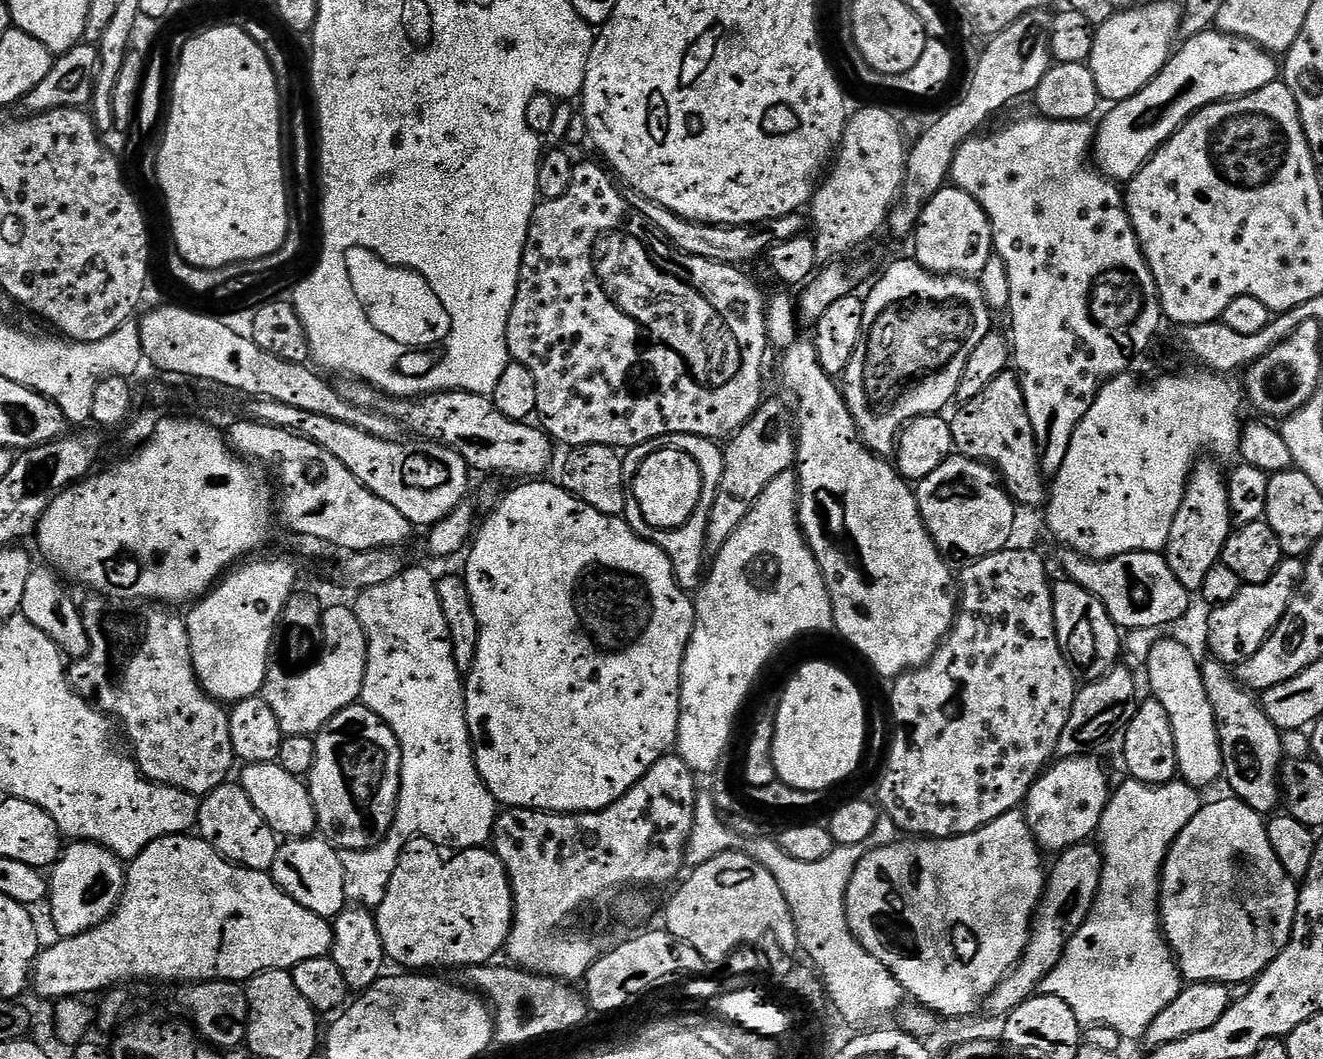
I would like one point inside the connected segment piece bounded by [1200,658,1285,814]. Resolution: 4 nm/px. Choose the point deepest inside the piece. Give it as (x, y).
(1251, 748)

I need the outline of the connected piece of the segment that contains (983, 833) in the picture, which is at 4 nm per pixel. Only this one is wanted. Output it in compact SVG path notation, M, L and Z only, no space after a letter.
M1020 810L1002 814L1002 818L994 818L994 822L965 836L956 836L953 840L897 839L895 844L882 846L870 854L866 854L866 858L862 858L862 862L858 862L858 870L854 870L854 878L850 878L850 886L846 890L848 925L858 938L860 945L874 958L878 958L878 962L882 962L882 966L886 966L886 970L890 970L890 974L894 974L894 978L904 988L905 993L909 997L913 996L912 1000L917 1005L923 1006L940 1018L945 1018L945 1016L975 1017L977 1015L975 1012L981 1011L987 997L1007 978L1009 972L1020 963L1024 956L1029 932L1034 927L1036 910L1040 906L1040 897L1044 895L1046 864L1044 868L1043 858L1045 859L1042 849L1037 844L1028 825L1028 817Z

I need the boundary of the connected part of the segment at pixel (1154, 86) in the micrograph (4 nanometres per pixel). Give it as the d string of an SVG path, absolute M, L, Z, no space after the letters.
M1209 30L1202 34L1198 34L1194 38L1183 41L1183 43L1181 43L1179 47L1173 51L1172 57L1166 62L1166 66L1156 75L1155 78L1151 80L1151 82L1148 83L1148 85L1144 87L1141 92L1134 94L1125 100L1113 103L1111 107L1109 107L1112 109L1105 114L1104 121L1101 122L1100 128L1098 124L1098 127L1095 129L1094 143L1090 149L1091 159L1094 161L1095 167L1099 169L1099 171L1103 172L1109 180L1115 180L1117 182L1133 180L1133 178L1138 174L1138 170L1142 170L1142 166L1148 162L1149 158L1151 158L1151 156L1153 156L1153 154L1155 154L1156 151L1159 150L1163 144L1165 144L1165 142L1169 140L1169 138L1171 138L1172 135L1174 135L1177 130L1180 129L1180 127L1182 127L1182 125L1185 124L1186 121L1189 120L1190 117L1192 117L1192 115L1198 110L1202 110L1211 104L1217 104L1223 100L1232 100L1235 96L1254 94L1258 90L1262 90L1262 86L1270 86L1271 84L1277 83L1277 80L1278 60L1273 53L1266 51L1264 48L1259 48L1254 42L1243 40L1237 36L1228 36L1225 32L1221 32L1219 30Z

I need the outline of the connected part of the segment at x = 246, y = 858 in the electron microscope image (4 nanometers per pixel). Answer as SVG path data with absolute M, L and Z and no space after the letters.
M225 782L200 800L198 832L218 855L239 864L241 868L268 872L276 857L276 831L264 821L258 810L254 810L254 802L250 802L248 795L236 782Z

